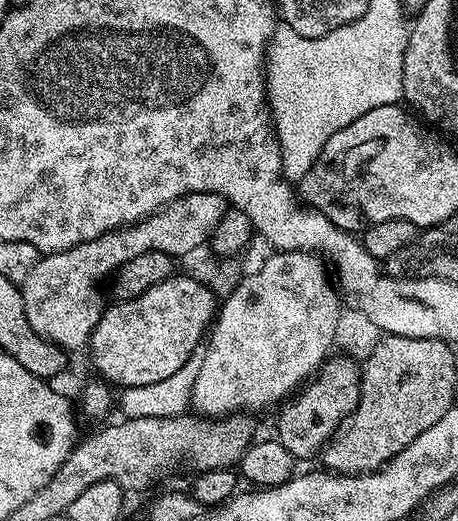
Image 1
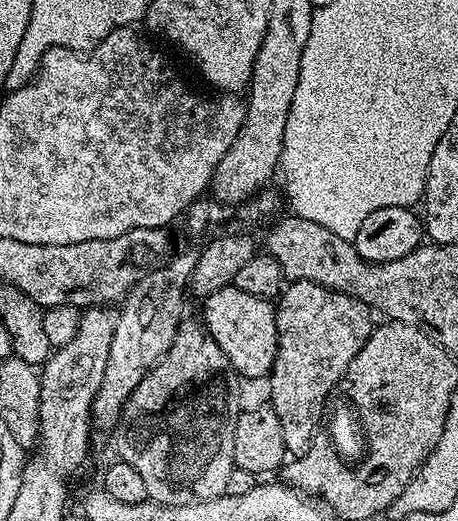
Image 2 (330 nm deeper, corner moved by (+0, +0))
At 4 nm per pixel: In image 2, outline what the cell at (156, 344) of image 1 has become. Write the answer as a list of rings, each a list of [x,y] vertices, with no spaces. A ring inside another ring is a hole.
[[[229,286],[203,297],[202,304],[202,323],[214,338],[214,342],[222,348],[222,354],[230,358],[230,366],[234,366],[236,375],[245,381],[256,380],[259,376],[260,379],[267,377],[272,371],[278,346],[276,309],[273,301],[254,298],[254,294],[246,294],[246,290]]]

